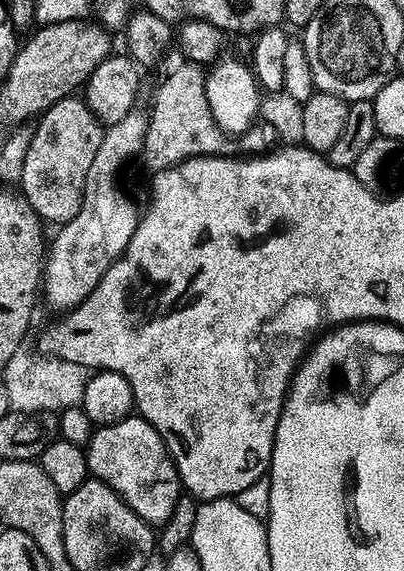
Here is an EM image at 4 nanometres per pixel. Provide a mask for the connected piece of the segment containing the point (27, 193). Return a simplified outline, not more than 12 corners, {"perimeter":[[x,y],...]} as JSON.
{"perimeter":[[72,94],[38,117],[25,144],[21,195],[40,221],[81,210],[87,134],[71,144]]}

